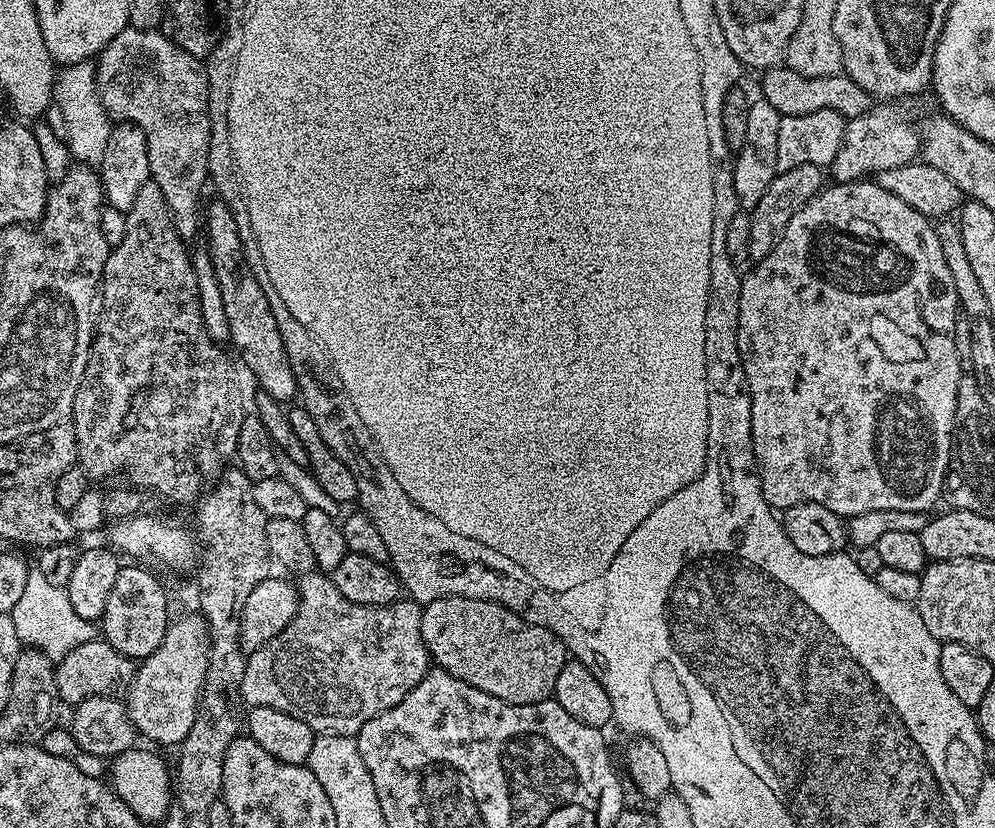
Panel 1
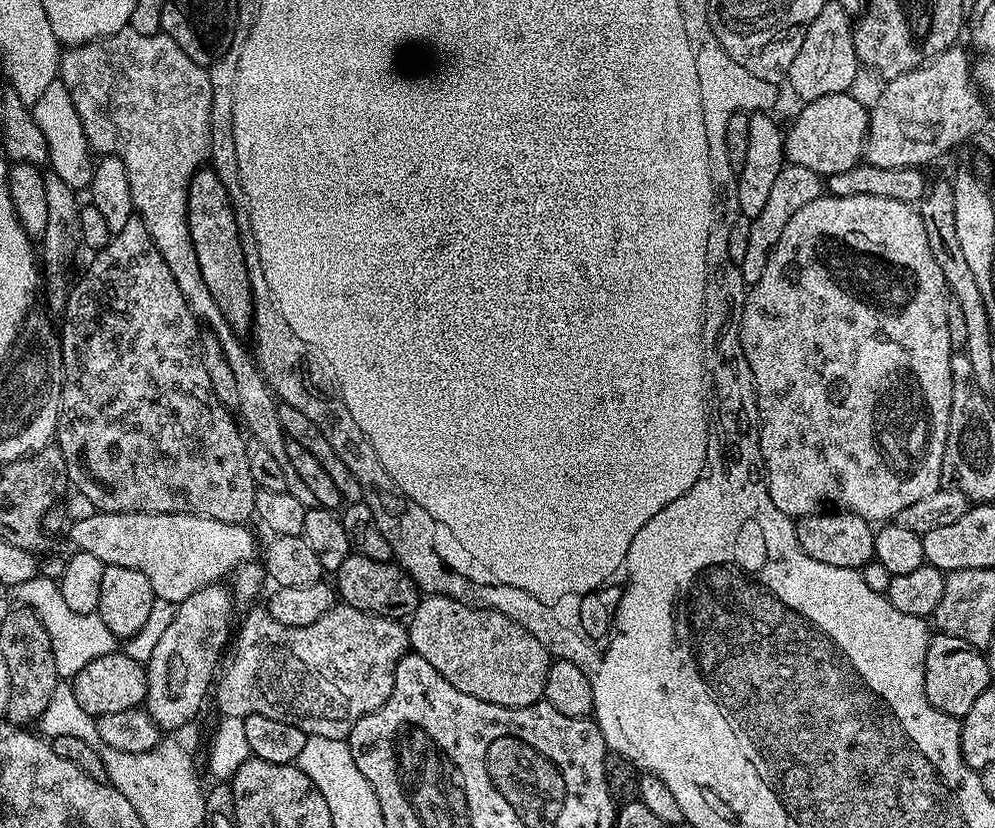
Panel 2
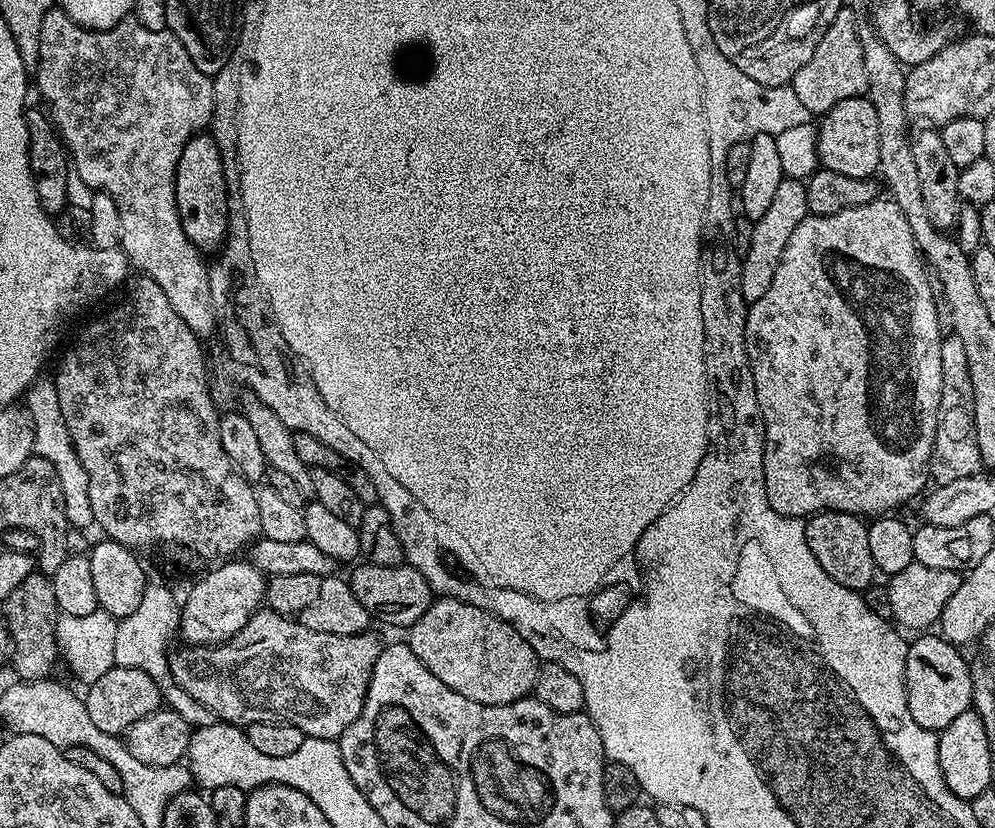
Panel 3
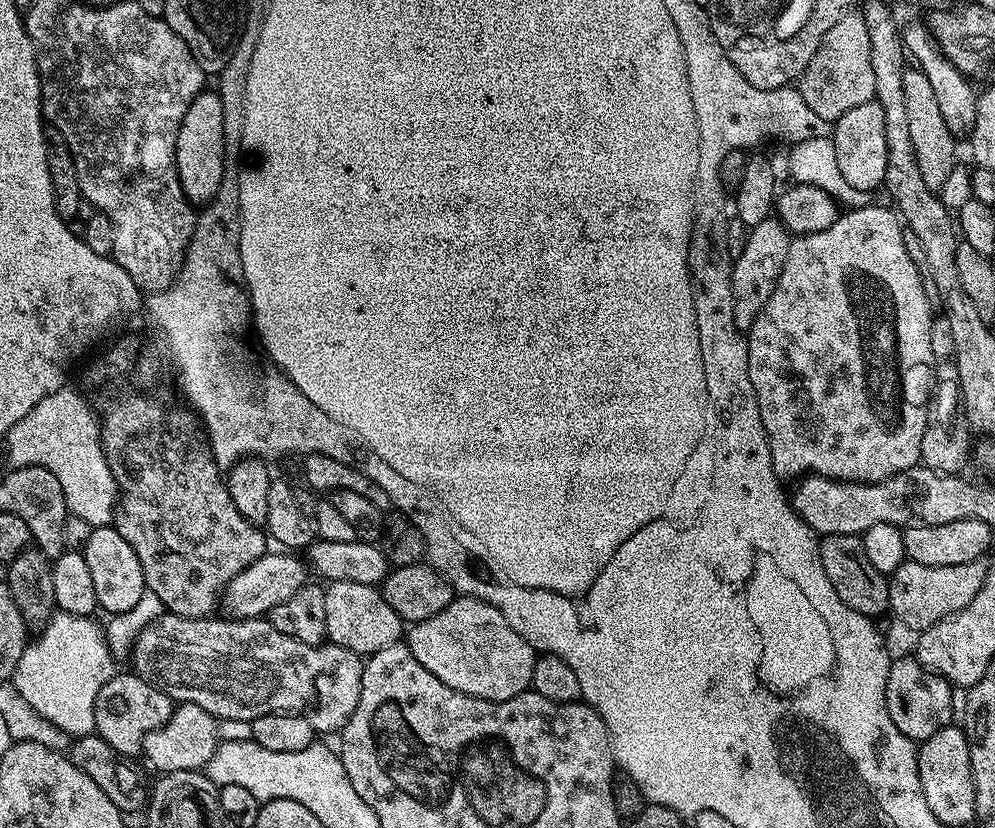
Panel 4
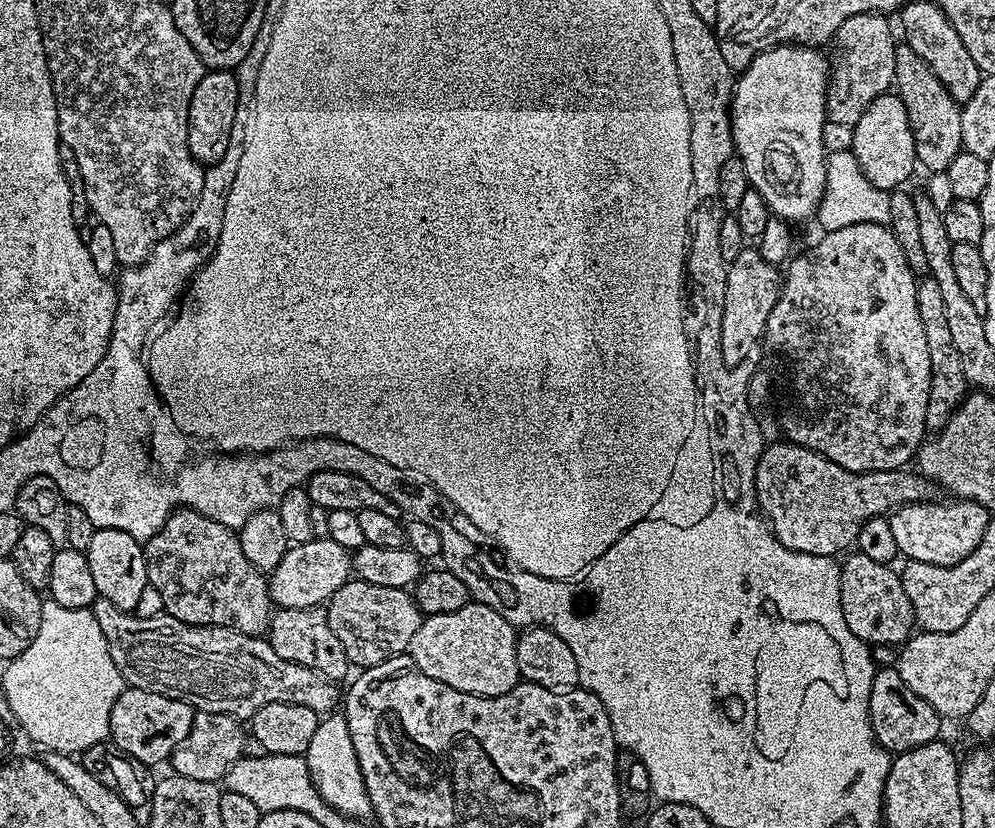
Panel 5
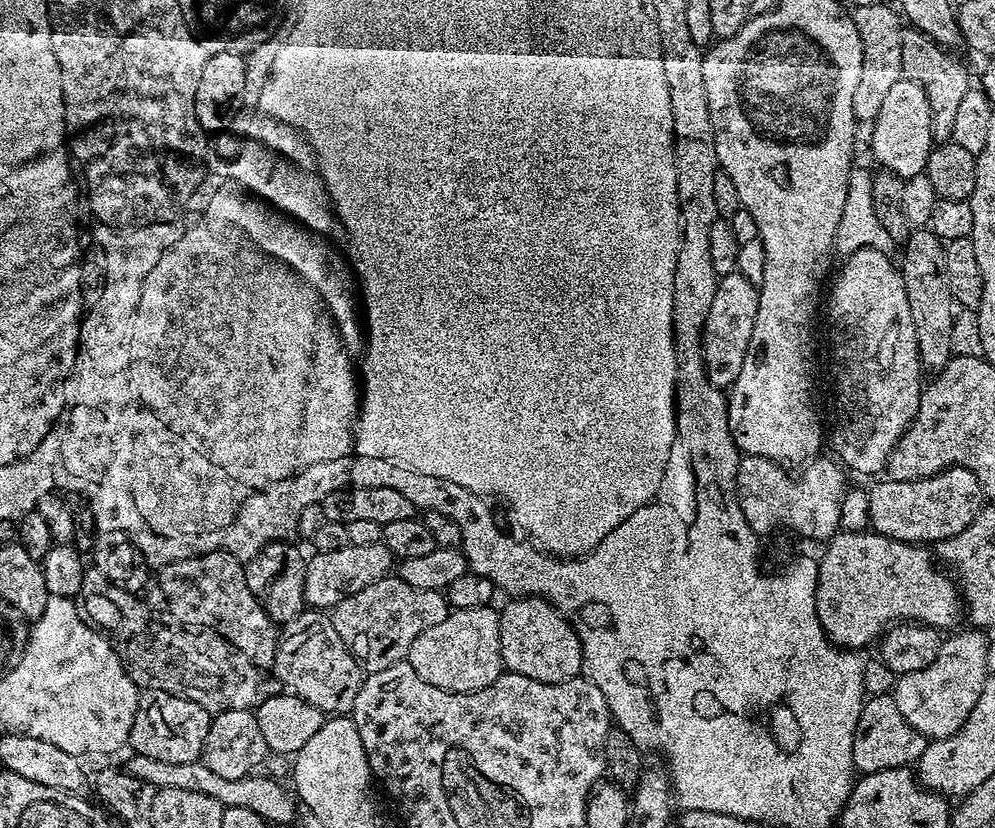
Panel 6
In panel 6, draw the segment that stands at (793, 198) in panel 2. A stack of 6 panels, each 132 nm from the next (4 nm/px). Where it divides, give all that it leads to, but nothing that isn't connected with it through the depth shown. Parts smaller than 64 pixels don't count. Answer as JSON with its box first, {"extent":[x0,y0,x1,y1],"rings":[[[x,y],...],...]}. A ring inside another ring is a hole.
{"extent":[700,271,759,389],"rings":[[[737,271],[717,279],[714,302],[710,302],[710,314],[706,314],[706,326],[702,330],[700,353],[704,359],[704,369],[708,375],[708,381],[718,389],[731,389],[732,383],[738,378],[738,374],[742,374],[742,362],[746,358],[746,350],[750,346],[750,334],[754,334],[754,322],[758,318],[759,297],[759,287],[746,282],[746,278],[742,278]]]}

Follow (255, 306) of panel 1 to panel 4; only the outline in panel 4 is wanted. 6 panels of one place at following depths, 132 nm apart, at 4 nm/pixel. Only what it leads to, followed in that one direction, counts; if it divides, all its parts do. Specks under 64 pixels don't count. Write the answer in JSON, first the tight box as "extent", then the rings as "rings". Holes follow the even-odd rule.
{"extent":[176,90,224,206],"rings":[[[205,90],[188,101],[188,109],[176,135],[176,169],[178,170],[178,178],[182,182],[182,190],[193,205],[203,206],[215,198],[218,186],[222,186],[222,178],[224,177],[224,115],[222,114],[222,98],[219,91]]]}

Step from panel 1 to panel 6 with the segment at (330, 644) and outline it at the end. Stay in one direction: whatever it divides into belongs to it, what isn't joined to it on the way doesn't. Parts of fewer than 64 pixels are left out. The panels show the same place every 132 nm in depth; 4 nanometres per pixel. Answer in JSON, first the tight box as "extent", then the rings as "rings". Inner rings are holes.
{"extent":[74,566,281,714],"rings":[[[95,566],[85,571],[82,590],[74,599],[82,619],[107,636],[126,674],[136,683],[137,689],[162,690],[166,694],[198,702],[198,706],[213,714],[226,710],[255,710],[263,700],[281,691],[279,680],[254,666],[254,662],[250,662],[250,658],[246,658],[246,654],[242,654],[242,650],[234,647],[229,640],[216,632],[193,630],[167,619],[159,620],[157,613],[137,593],[114,586]]]}

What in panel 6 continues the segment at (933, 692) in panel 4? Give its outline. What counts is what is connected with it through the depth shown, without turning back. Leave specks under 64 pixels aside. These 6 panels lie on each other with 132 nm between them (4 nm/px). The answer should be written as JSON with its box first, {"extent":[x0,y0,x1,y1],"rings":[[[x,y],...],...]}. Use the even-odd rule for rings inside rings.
{"extent":[852,695,928,774],"rings":[[[891,695],[868,696],[854,730],[852,767],[860,774],[906,768],[920,761],[928,742],[928,737],[914,730],[914,726],[902,718],[902,710],[898,710]]]}

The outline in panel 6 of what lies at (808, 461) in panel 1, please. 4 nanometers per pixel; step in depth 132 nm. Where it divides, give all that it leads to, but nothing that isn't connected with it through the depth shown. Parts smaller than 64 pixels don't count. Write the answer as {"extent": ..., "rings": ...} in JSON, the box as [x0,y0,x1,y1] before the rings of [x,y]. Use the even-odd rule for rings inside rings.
{"extent":[826,248,922,476],"rings":[[[860,248],[843,261],[832,293],[826,296],[828,324],[832,327],[832,372],[836,375],[836,413],[832,416],[832,428],[830,424],[830,448],[832,444],[835,459],[849,473],[857,472],[860,476],[887,469],[894,446],[898,446],[902,434],[912,424],[920,405],[922,369],[918,338],[914,334],[914,318],[910,318],[906,286],[892,258],[876,248]]]}

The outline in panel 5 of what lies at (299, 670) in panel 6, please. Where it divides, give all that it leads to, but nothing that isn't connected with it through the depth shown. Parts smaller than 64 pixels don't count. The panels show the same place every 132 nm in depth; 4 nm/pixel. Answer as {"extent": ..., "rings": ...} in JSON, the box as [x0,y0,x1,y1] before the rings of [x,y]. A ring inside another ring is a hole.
{"extent":[266,607,350,682],"rings":[[[327,607],[276,608],[268,622],[266,639],[270,646],[274,646],[274,654],[278,654],[278,658],[306,666],[330,681],[340,682],[350,669],[346,650],[342,650],[342,642],[338,642],[334,630],[330,630]]]}

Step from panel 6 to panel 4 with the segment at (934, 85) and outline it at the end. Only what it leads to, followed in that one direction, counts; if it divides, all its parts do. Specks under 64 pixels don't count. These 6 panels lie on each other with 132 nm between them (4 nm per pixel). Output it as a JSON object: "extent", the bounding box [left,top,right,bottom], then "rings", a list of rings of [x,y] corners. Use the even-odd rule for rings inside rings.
{"extent":[902,67,958,193],"rings":[[[905,67],[902,74],[902,94],[906,94],[906,119],[910,125],[910,139],[914,145],[914,155],[918,157],[918,171],[922,173],[926,186],[930,186],[932,192],[939,193],[940,187],[946,183],[946,177],[950,175],[950,170],[958,167],[957,137],[950,134],[950,129],[946,126],[946,121],[942,118],[938,107],[934,89],[920,68]]]}

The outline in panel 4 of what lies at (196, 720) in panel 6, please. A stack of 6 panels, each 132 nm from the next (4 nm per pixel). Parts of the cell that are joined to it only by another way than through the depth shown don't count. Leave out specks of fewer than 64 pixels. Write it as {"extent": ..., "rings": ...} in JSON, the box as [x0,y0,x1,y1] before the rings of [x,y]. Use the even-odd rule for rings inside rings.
{"extent":[94,674,174,758],"rings":[[[113,674],[110,682],[106,682],[98,690],[98,698],[94,702],[95,735],[101,736],[114,750],[125,758],[132,758],[143,749],[146,734],[158,726],[162,726],[171,718],[174,702],[162,690],[150,686],[141,676]]]}

